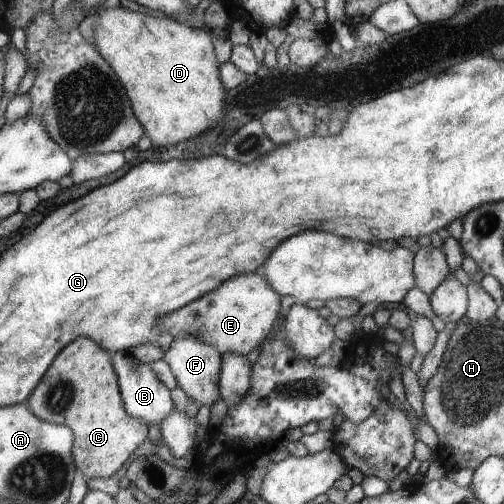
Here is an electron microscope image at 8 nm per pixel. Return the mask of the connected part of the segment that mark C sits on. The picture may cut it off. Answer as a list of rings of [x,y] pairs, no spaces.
[[[76,338],[58,354],[58,362],[46,374],[46,382],[33,390],[26,398],[27,403],[22,404],[44,422],[73,430],[73,459],[80,475],[86,479],[115,475],[148,436],[148,424],[124,410],[118,378],[108,353],[90,338]]]

